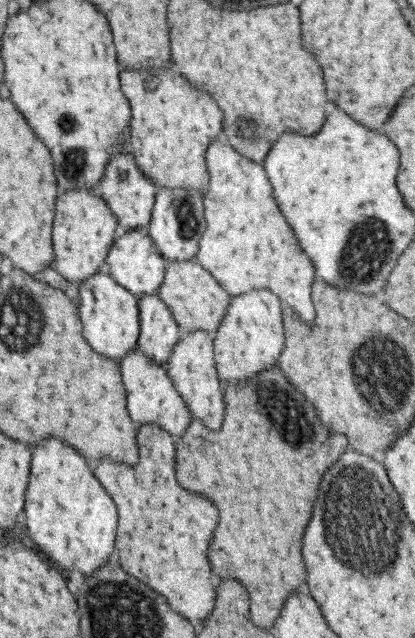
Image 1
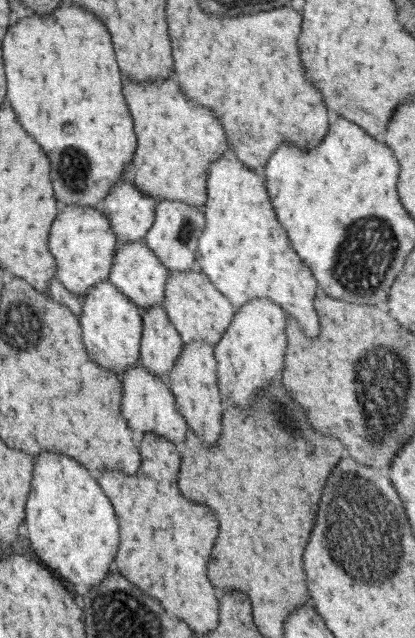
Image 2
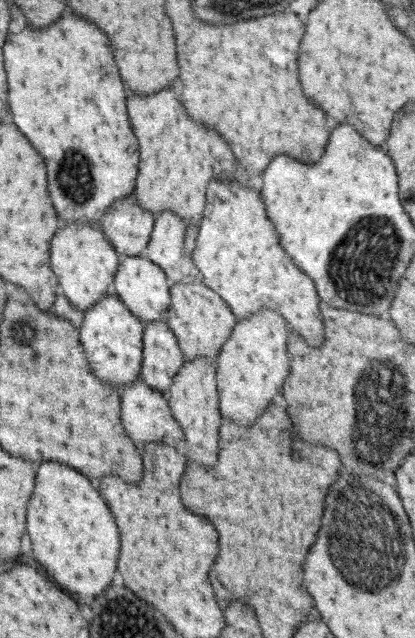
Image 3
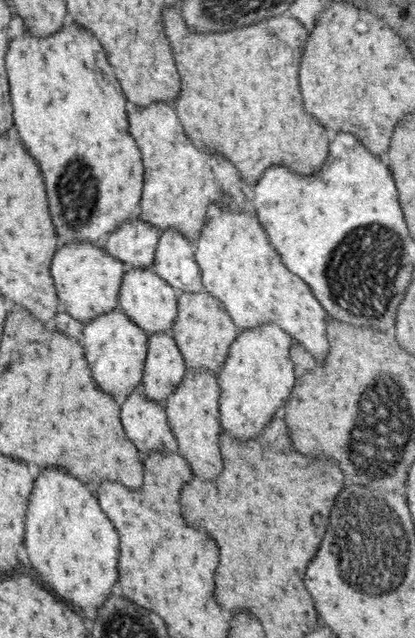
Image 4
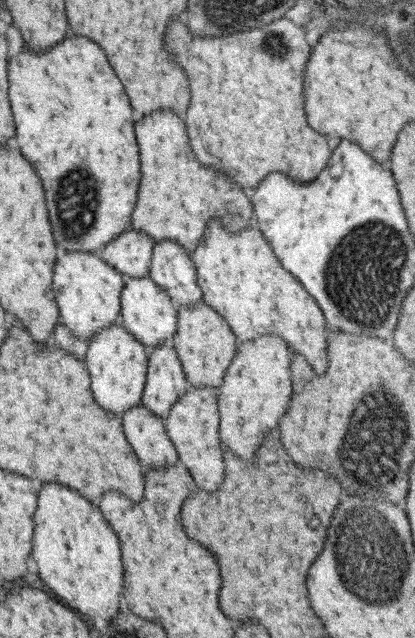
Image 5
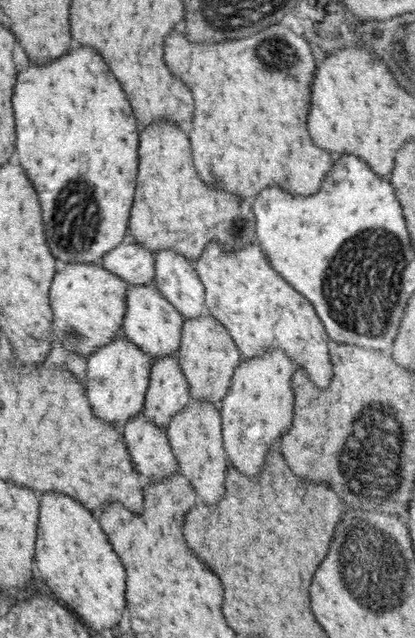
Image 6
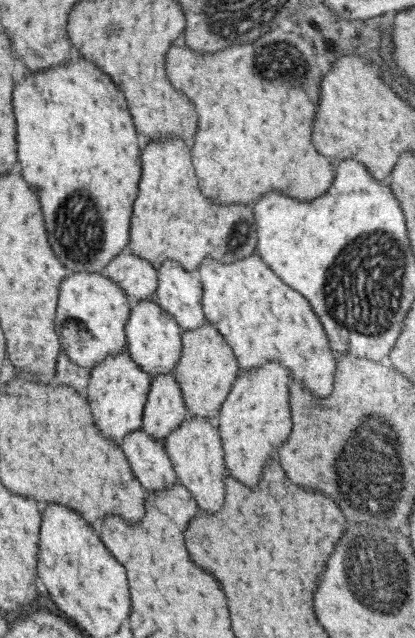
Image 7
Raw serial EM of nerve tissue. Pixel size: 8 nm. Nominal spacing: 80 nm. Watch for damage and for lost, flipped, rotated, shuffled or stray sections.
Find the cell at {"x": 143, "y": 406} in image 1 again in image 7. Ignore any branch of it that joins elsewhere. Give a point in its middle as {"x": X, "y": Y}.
{"x": 148, "y": 457}

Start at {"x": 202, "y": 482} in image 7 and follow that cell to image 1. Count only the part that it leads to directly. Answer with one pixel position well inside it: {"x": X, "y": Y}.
{"x": 191, "y": 365}

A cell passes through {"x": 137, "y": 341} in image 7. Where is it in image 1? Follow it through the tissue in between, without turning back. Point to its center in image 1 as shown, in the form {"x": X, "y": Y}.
{"x": 133, "y": 261}

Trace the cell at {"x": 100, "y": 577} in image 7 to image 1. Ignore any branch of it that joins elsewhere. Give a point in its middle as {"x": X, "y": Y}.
{"x": 70, "y": 518}

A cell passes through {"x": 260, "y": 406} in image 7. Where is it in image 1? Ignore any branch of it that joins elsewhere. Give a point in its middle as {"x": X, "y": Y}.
{"x": 250, "y": 339}

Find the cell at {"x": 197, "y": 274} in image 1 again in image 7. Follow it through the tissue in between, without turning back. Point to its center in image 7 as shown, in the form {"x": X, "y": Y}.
{"x": 206, "y": 371}

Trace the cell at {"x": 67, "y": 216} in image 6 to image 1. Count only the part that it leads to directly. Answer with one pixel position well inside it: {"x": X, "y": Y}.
{"x": 58, "y": 61}

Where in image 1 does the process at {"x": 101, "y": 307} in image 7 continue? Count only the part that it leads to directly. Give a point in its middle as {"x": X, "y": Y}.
{"x": 84, "y": 229}

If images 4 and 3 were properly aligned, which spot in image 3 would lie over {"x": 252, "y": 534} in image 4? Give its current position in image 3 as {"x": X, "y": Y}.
{"x": 252, "y": 533}

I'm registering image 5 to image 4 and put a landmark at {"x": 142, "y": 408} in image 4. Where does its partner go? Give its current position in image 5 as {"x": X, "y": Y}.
{"x": 143, "y": 411}

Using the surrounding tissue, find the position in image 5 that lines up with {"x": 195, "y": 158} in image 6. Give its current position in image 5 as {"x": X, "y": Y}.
{"x": 195, "y": 159}

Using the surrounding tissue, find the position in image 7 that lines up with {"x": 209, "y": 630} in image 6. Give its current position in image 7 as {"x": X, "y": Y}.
{"x": 209, "y": 626}

